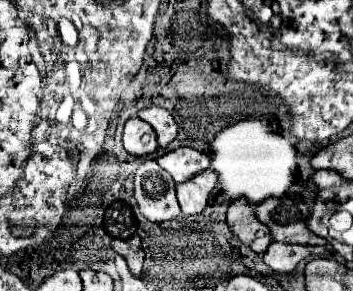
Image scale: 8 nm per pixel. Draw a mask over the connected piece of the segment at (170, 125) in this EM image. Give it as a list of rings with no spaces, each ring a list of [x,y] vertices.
[[[159,106],[143,108],[139,112],[139,118],[153,126],[153,130],[157,134],[157,142],[159,142],[161,148],[165,148],[169,142],[175,140],[175,136],[177,136],[177,124],[175,124],[171,112],[167,112],[165,108],[159,108]]]

